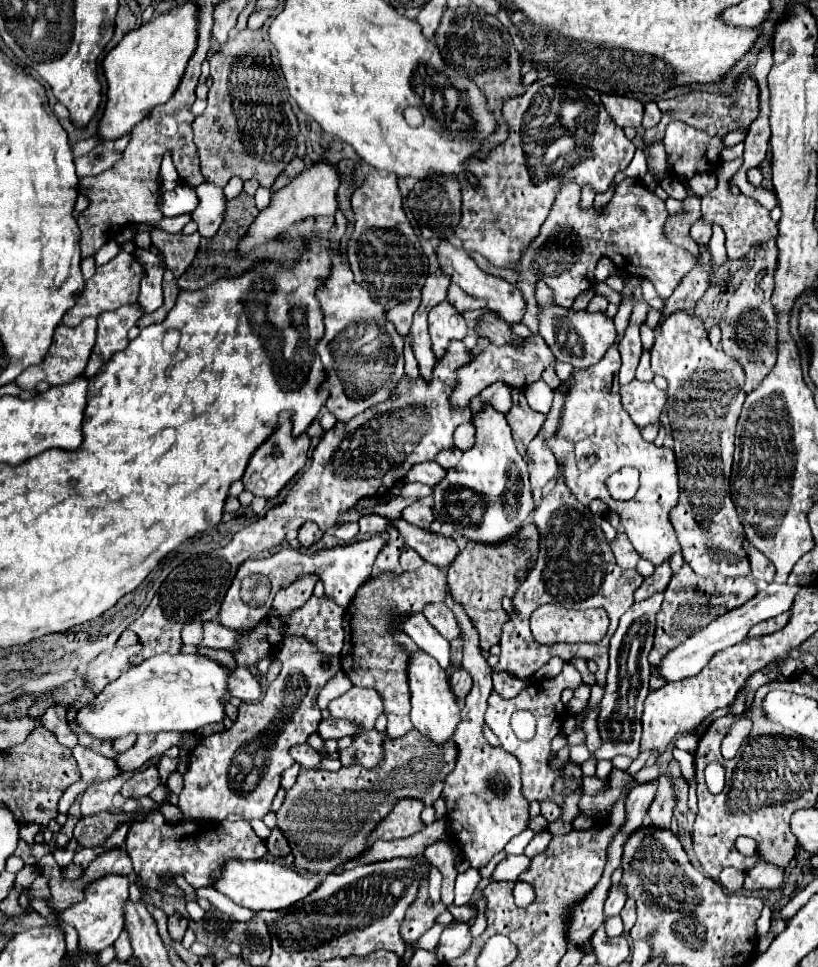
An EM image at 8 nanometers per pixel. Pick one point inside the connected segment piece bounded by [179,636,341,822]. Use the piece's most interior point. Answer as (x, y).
(238, 771)

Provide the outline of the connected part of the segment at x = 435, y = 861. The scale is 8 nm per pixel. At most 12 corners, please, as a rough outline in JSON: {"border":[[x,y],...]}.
{"border":[[447,840],[423,854],[443,874],[441,902],[453,904],[455,854]]}

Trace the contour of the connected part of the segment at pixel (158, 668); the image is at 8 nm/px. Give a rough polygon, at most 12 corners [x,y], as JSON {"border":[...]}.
{"border":[[161,654],[77,722],[99,740],[225,720],[231,668]]}

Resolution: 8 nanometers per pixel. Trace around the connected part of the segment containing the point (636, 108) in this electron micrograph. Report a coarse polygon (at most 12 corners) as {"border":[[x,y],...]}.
{"border":[[601,94],[613,122],[641,128],[639,100]]}

